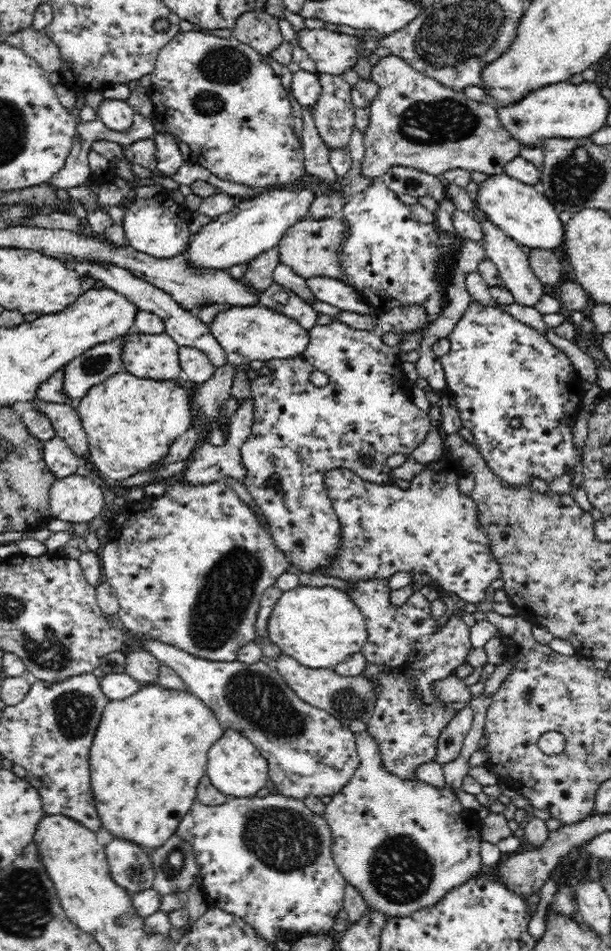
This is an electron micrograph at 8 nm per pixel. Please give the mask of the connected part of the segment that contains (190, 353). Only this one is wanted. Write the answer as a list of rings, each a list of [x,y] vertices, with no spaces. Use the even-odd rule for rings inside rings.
[[[180,347],[179,357],[183,380],[188,385],[202,386],[215,375],[216,367],[201,350]]]

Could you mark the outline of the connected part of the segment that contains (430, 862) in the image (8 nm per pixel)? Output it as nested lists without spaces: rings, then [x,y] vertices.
[[[360,732],[355,736],[355,740],[360,764],[350,782],[348,782],[346,786],[343,786],[338,794],[334,794],[328,804],[325,804],[324,815],[332,835],[331,852],[333,860],[339,868],[339,871],[343,874],[343,877],[347,880],[347,884],[356,887],[358,892],[364,897],[368,908],[380,911],[388,917],[405,917],[417,910],[422,910],[423,908],[436,904],[449,890],[468,882],[483,869],[482,857],[480,857],[480,842],[483,840],[479,827],[481,819],[474,811],[462,806],[456,794],[447,786],[436,788],[436,786],[426,784],[426,782],[418,779],[400,779],[397,775],[386,770],[382,764],[382,755],[380,755],[378,744],[374,742],[374,738],[370,737],[366,732]]]

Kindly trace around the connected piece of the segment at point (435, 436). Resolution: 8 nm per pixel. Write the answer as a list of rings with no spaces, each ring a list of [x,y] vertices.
[[[432,392],[425,393],[426,398],[430,402],[430,432],[424,439],[424,442],[411,452],[411,457],[420,462],[423,465],[428,465],[437,461],[442,455],[444,455],[445,443],[443,442],[444,437],[440,435],[439,429],[442,420],[441,407],[440,407],[440,393]]]

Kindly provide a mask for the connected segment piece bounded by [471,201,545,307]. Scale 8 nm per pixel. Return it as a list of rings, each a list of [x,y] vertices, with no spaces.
[[[478,201],[473,202],[471,210],[482,227],[482,235],[484,235],[484,238],[482,238],[481,246],[486,252],[487,259],[494,262],[502,278],[503,286],[511,292],[516,304],[528,307],[536,306],[538,300],[545,295],[544,284],[534,275],[530,267],[529,256],[524,254],[521,246],[512,238],[506,236],[502,229],[499,229],[494,223],[486,219],[486,213],[482,213],[482,210],[478,209],[476,204],[478,204]]]

